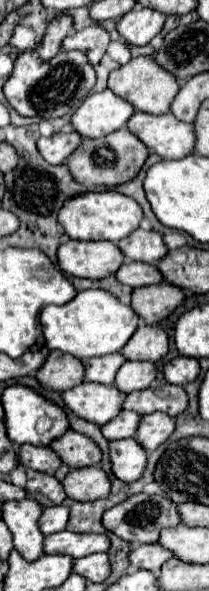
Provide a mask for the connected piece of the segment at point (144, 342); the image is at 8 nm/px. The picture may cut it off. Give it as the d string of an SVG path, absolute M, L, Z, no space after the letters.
M139 326L121 354L127 360L159 362L167 354L169 338L161 326Z

